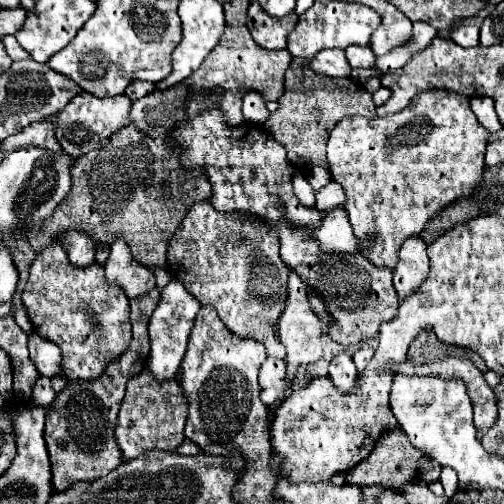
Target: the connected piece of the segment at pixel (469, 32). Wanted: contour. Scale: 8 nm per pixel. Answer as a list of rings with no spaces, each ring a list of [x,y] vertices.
[[[462,24],[450,32],[450,38],[462,48],[472,48],[478,44],[478,26],[474,26],[474,24],[464,26]]]

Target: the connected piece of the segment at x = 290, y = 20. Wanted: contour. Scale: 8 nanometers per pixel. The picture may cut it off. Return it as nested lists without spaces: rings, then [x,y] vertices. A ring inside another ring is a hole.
[[[252,2],[248,8],[248,20],[246,26],[250,28],[250,34],[254,42],[268,50],[284,50],[286,38],[292,32],[298,16],[292,12],[284,18],[272,18],[268,16],[258,2]]]

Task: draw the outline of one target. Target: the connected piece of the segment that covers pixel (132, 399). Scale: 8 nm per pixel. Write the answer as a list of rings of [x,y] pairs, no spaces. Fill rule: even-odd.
[[[142,370],[138,376],[130,378],[114,432],[124,458],[138,458],[150,450],[174,452],[184,440],[186,414],[186,400],[182,398],[182,388],[178,380],[168,380],[160,384],[152,378],[148,370]]]

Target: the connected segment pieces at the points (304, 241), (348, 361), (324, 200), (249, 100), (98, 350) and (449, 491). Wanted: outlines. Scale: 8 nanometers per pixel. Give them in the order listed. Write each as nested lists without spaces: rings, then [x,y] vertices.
[[[284,220],[278,222],[280,232],[280,256],[282,260],[294,268],[308,286],[312,286],[324,300],[336,324],[330,326],[328,334],[334,342],[342,346],[356,346],[360,342],[372,340],[378,336],[378,328],[382,322],[388,322],[396,316],[398,296],[392,286],[392,270],[378,268],[370,264],[364,256],[334,256],[334,254],[318,254],[318,242],[310,238],[308,228],[290,228]]]
[[[338,354],[332,358],[328,368],[328,378],[340,392],[356,392],[358,372],[350,354]]]
[[[331,181],[316,193],[315,207],[319,210],[334,210],[346,206],[346,195],[340,184]]]
[[[256,92],[246,94],[244,106],[242,106],[242,114],[244,114],[246,122],[254,122],[254,124],[264,124],[266,118],[270,116],[270,112],[266,110],[266,102]]]
[[[52,242],[46,246],[40,254],[36,254],[32,266],[30,266],[30,276],[26,282],[26,288],[22,292],[22,302],[28,310],[30,322],[34,324],[36,332],[46,336],[48,340],[56,342],[62,350],[62,374],[68,380],[94,380],[104,372],[106,362],[118,358],[130,344],[132,338],[132,326],[128,318],[128,298],[122,292],[122,288],[110,284],[104,278],[104,268],[94,262],[86,268],[74,268],[68,262],[66,250],[60,242]]]
[[[444,468],[444,470],[442,470],[440,482],[442,482],[444,490],[446,490],[446,496],[452,496],[452,494],[458,490],[458,480],[456,480],[456,476],[454,476],[454,470],[450,470],[450,468]]]

